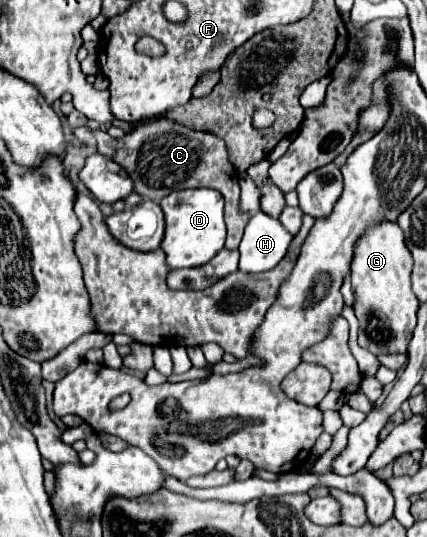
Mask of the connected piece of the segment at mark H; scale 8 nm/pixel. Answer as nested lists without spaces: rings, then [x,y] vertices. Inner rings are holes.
[[[256,212],[246,224],[244,238],[240,242],[238,270],[246,274],[258,274],[272,270],[284,256],[292,242],[292,236],[280,226],[278,220]]]

